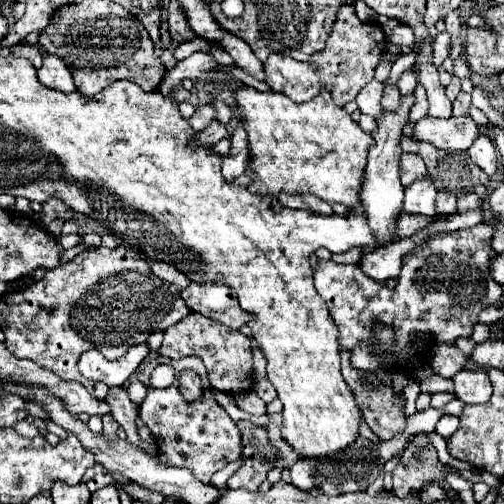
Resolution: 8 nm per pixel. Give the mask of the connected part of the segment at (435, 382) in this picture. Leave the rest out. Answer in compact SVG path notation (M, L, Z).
M439 376L425 378L425 380L421 380L421 392L429 392L429 394L449 392L449 380L443 380L443 378L439 378Z

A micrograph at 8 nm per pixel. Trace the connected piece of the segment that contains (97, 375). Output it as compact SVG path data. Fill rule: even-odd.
M141 344L133 346L125 356L117 360L107 360L101 352L89 350L79 360L79 372L93 382L103 382L107 386L123 386L123 382L137 370L147 352L147 344Z

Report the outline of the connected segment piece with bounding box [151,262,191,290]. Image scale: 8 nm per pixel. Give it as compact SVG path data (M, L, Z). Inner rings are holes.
M155 262L151 268L153 268L153 274L155 274L155 276L159 276L161 280L167 280L167 282L179 286L181 290L185 290L185 288L191 284L189 278L187 278L183 272L179 272L175 266L171 266L171 264Z

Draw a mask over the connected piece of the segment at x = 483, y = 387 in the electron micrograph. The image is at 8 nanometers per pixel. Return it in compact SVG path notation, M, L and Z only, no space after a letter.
M459 370L453 376L455 382L455 394L461 402L487 402L491 396L491 382L487 376L487 370Z

